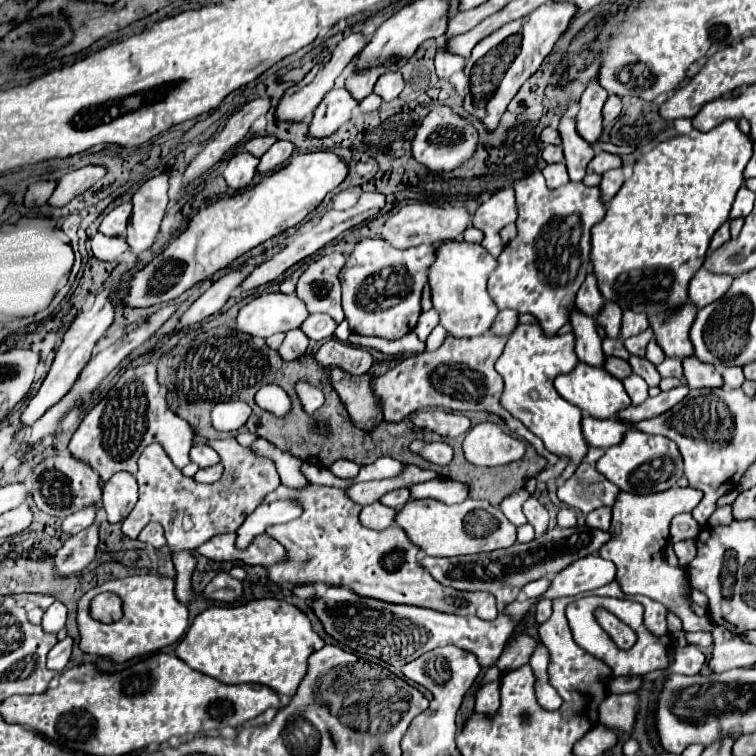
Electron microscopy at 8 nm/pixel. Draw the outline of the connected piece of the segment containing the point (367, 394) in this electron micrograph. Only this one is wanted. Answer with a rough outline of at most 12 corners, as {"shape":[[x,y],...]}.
{"shape":[[329,371],[351,423],[373,431],[381,421],[369,375]]}

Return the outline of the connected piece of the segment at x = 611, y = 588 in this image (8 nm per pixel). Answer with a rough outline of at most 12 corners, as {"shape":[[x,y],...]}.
{"shape":[[617,581],[598,588],[590,595],[615,597],[625,599]]}

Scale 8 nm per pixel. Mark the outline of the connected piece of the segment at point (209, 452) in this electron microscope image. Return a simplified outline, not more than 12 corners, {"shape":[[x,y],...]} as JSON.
{"shape":[[205,445],[191,449],[191,461],[201,469],[221,463],[221,457]]}

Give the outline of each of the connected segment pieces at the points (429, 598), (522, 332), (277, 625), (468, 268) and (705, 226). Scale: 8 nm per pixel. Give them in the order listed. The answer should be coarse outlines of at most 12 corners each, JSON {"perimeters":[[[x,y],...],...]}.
{"perimeters":[[[277,487],[301,519],[267,533],[277,585],[495,619],[495,597],[437,583],[397,525],[367,529],[343,489]],[[519,323],[495,369],[501,405],[553,455],[589,451],[581,409],[561,399],[557,375],[579,363],[573,333],[549,337]],[[267,597],[201,611],[175,647],[291,697],[325,641]],[[441,243],[429,269],[433,307],[457,339],[489,333],[497,259]],[[751,139],[659,143],[591,229],[599,291],[681,307]]]}

